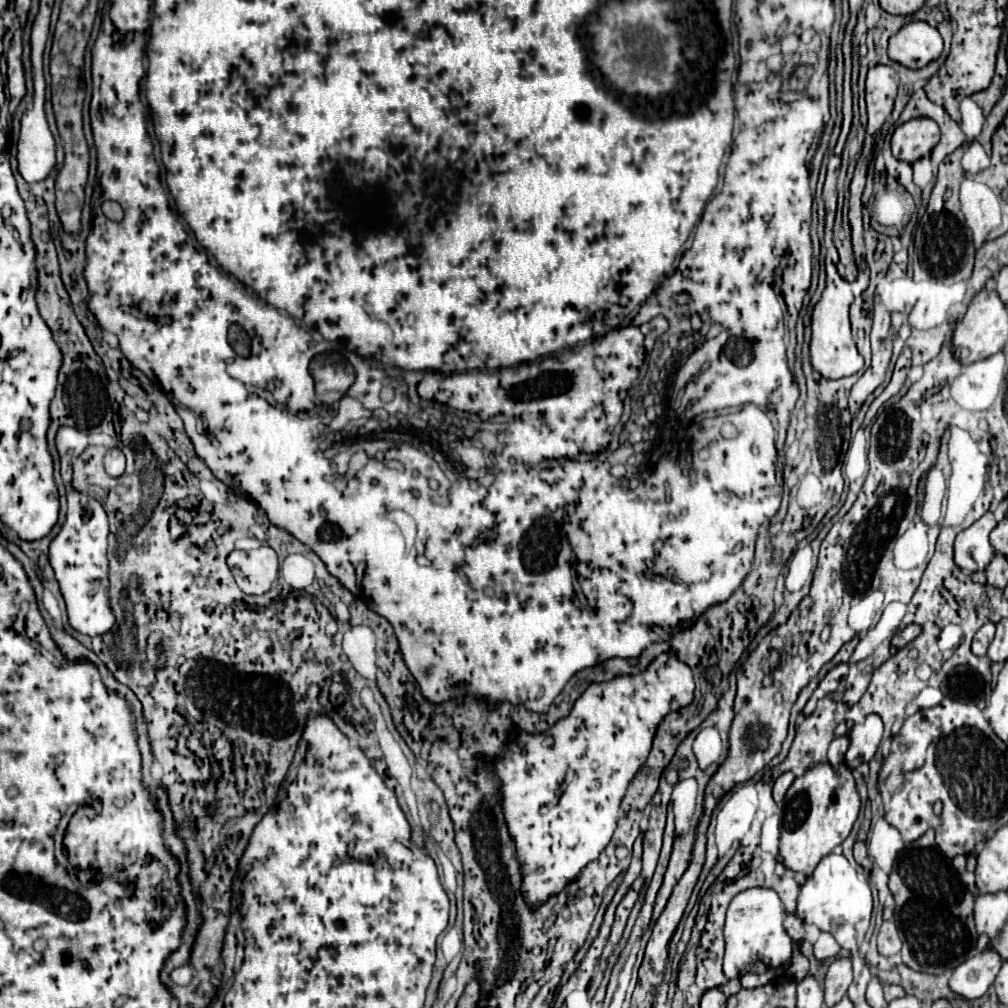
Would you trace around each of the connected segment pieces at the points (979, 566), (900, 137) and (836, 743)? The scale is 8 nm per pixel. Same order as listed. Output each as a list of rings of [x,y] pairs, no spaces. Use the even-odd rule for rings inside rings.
[[[988,511],[974,525],[958,533],[954,541],[954,563],[962,571],[968,573],[984,571],[986,565],[992,561],[996,553],[988,541],[988,535],[994,527],[996,527],[996,519]]]
[[[928,117],[910,119],[900,127],[896,127],[892,135],[892,155],[900,161],[914,163],[930,155],[930,151],[936,147],[938,141],[940,129],[932,119]]]
[[[848,735],[836,737],[836,739],[830,743],[830,749],[828,749],[828,763],[830,763],[832,767],[838,767],[838,765],[844,761],[846,749],[848,749]]]

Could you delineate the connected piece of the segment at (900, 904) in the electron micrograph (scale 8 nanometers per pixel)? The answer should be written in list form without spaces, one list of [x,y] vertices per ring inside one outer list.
[[[932,829],[900,853],[890,877],[890,891],[896,899],[894,919],[902,939],[900,957],[910,969],[938,975],[964,963],[978,939],[972,917],[974,897],[966,891],[952,861],[934,843]]]

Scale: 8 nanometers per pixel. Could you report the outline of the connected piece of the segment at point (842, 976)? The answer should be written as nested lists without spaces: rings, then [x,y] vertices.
[[[842,957],[830,965],[826,979],[824,979],[824,1003],[826,1003],[826,1007],[836,1005],[846,995],[850,983],[852,983],[852,961],[848,957]]]

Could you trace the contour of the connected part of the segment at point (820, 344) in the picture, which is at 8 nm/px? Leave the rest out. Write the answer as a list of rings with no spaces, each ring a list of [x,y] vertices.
[[[852,285],[848,287],[826,287],[812,313],[812,341],[810,341],[810,363],[826,379],[840,379],[854,375],[862,369],[864,359],[856,349],[850,333],[848,307],[852,303]]]

